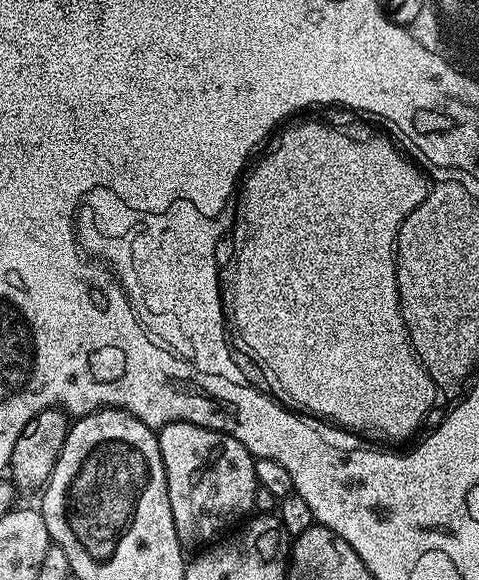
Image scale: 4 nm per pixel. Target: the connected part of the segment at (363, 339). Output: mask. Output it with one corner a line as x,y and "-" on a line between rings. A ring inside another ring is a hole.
331,109
320,110
316,115
319,115
316,119
300,118
298,121
288,122
266,144
267,152
263,156
260,154
254,160
255,168
253,168
253,163
238,188
237,202
233,207
233,226
229,232
231,256
228,257
227,264
224,262
219,269
223,306
233,317
235,322
233,330
238,342
245,345
247,355
255,358
272,375
269,376
280,391
287,387
283,394
291,391
291,395
295,395
293,401
296,408
323,415
328,421
337,418
342,419
345,423
354,423
363,427
369,425
370,428
378,429
379,423
391,425
396,416
421,415
423,408
427,408
427,404
431,403
431,401
425,401
425,399
431,399
431,395
425,393
427,382
423,371
416,366
415,360
412,359
411,351
408,351
403,324
399,322
399,317
395,312
395,296
399,290
395,276
399,230
405,217
409,217
409,213
413,213
413,209
417,209
421,205
421,201
425,201
429,182
427,183
426,177
377,128
367,124
370,122
366,118
348,117
346,114
336,113
-
375,385
387,385
387,389
389,389
389,385
399,385
399,389
397,389
399,395
389,397
389,391
387,391
387,397
381,395
381,403
377,403
377,401
373,401
373,399
379,399
375,395
377,393

